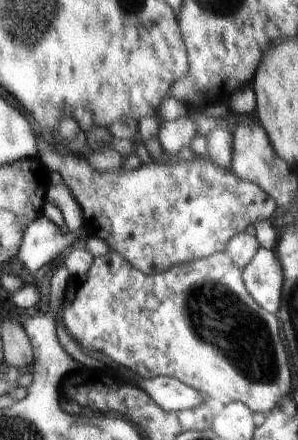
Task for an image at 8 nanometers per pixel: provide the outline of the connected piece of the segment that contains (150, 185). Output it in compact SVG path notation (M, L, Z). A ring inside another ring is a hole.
M55 151L41 153L43 163L55 170L61 177L71 195L82 211L82 227L89 237L95 235L105 239L111 250L121 253L123 257L145 275L161 273L171 266L201 259L208 255L223 252L227 242L238 233L245 231L259 218L271 217L277 208L259 186L239 179L231 169L217 167L205 156L189 161L171 162L148 161L131 171L123 167L101 172L91 167L86 158L76 154L60 154Z

